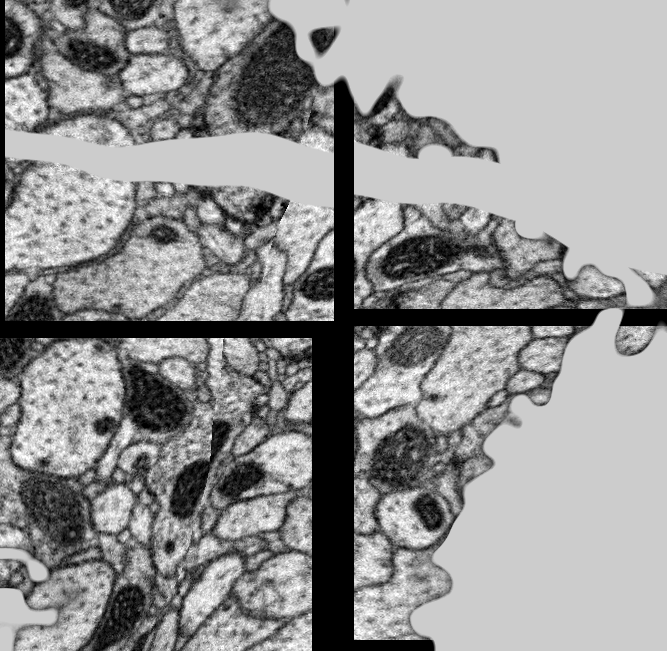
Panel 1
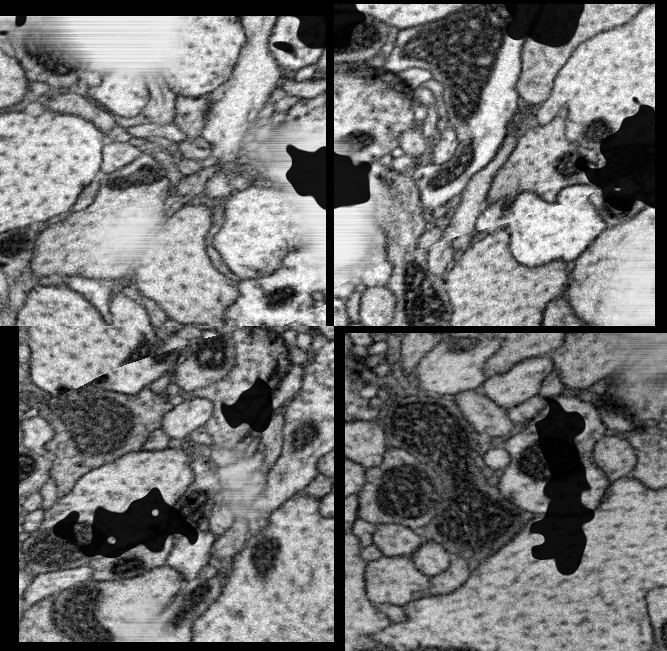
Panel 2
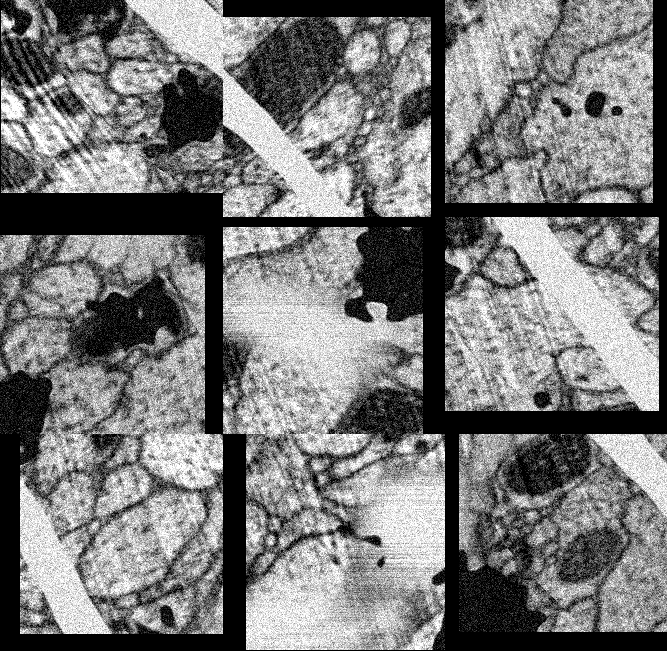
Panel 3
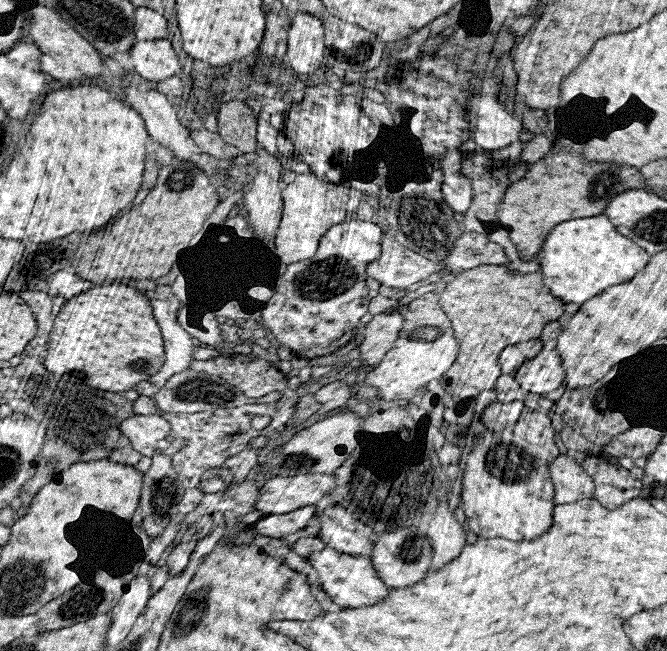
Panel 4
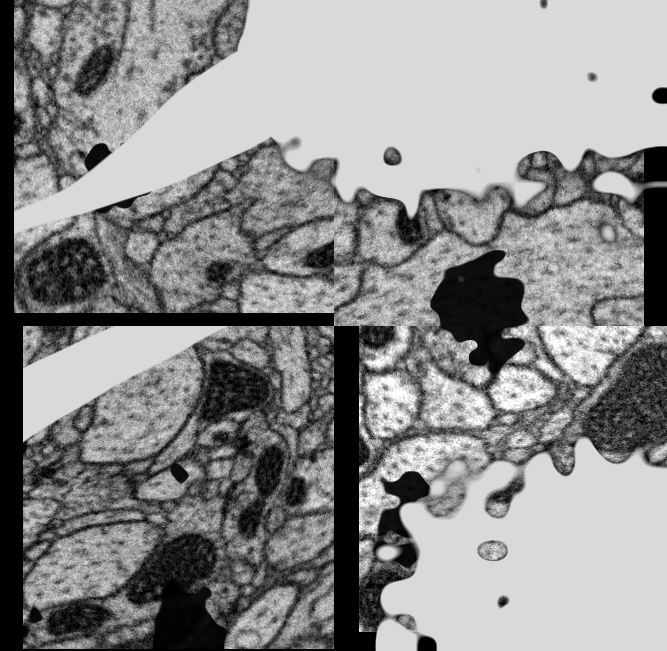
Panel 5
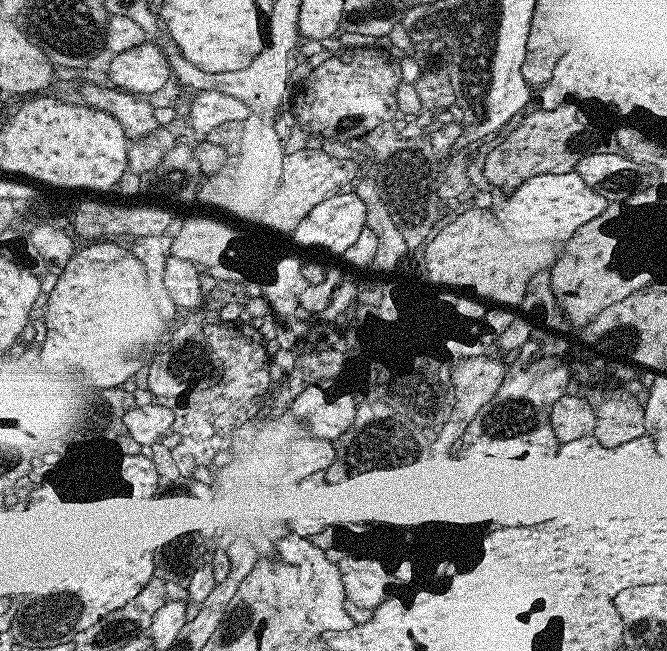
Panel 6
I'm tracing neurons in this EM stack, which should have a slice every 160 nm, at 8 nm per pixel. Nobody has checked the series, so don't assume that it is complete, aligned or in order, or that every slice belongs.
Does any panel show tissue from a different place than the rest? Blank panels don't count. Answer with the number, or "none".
none

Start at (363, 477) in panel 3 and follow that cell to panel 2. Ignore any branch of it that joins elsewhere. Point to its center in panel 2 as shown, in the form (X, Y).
(194, 414)

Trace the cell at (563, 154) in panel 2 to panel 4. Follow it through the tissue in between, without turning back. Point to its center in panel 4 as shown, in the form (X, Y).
(570, 186)

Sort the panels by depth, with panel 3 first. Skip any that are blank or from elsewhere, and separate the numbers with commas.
3, 5, 1, 4, 6, 2

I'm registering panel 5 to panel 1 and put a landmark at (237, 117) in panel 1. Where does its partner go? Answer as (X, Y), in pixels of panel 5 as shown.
(606, 431)

